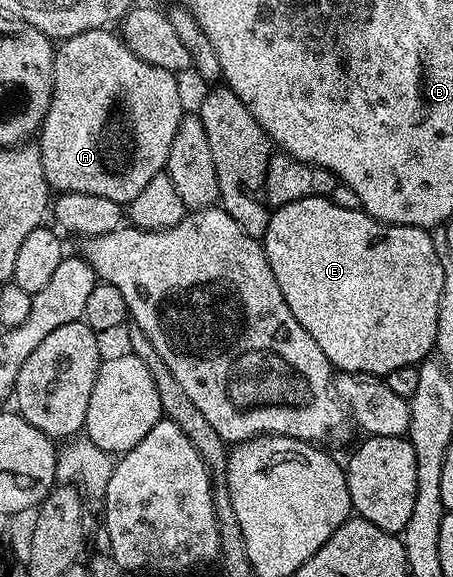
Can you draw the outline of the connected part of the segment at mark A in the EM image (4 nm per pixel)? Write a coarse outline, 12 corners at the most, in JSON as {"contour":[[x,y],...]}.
{"contour":[[114,30],[55,47],[52,192],[129,205],[185,114]]}

